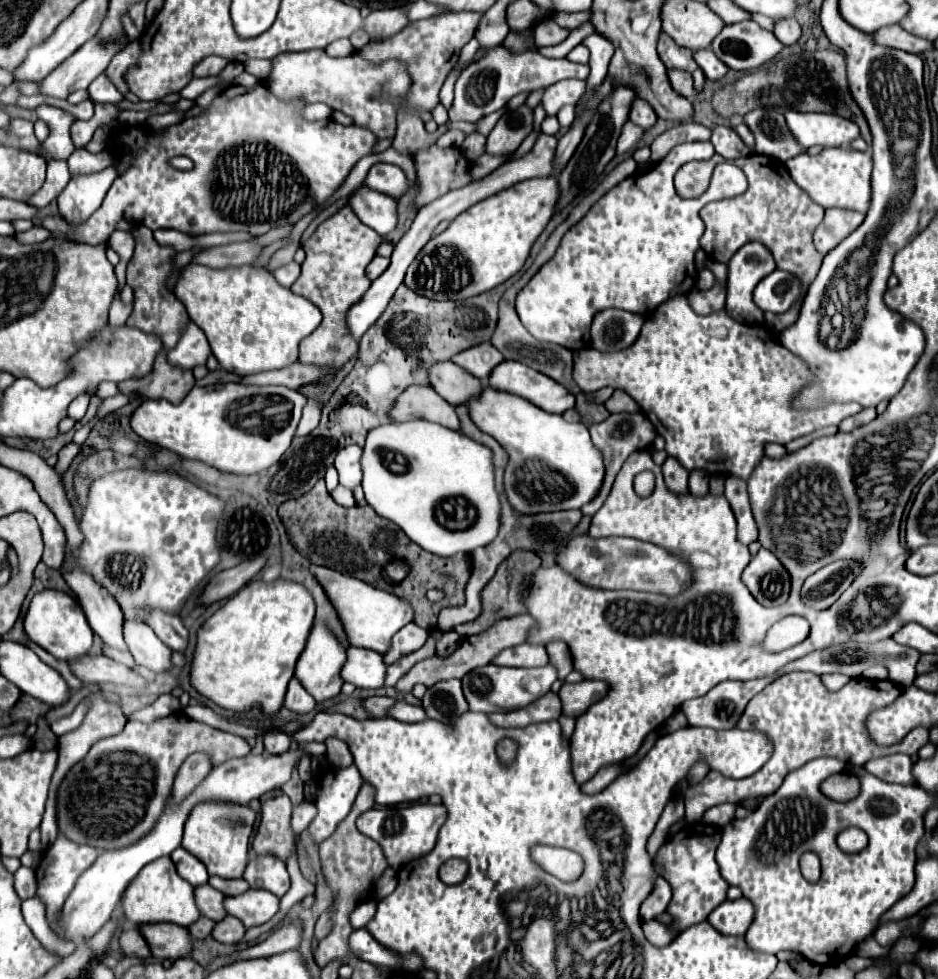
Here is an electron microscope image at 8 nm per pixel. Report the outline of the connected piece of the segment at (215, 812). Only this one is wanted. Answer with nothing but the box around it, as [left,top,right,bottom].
[182,801,256,879]

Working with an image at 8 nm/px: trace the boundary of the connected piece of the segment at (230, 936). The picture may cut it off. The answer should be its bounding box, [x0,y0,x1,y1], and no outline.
[212,915,244,943]

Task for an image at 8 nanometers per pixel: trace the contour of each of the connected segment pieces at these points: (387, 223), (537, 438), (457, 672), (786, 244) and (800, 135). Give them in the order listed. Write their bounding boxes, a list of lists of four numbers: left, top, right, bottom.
[[348,185,396,235],[468,385,604,515],[395,613,532,693],[700,153,824,333],[786,111,858,147]]

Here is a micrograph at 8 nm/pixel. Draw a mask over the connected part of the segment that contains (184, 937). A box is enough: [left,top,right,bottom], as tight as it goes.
[138,923,190,959]

